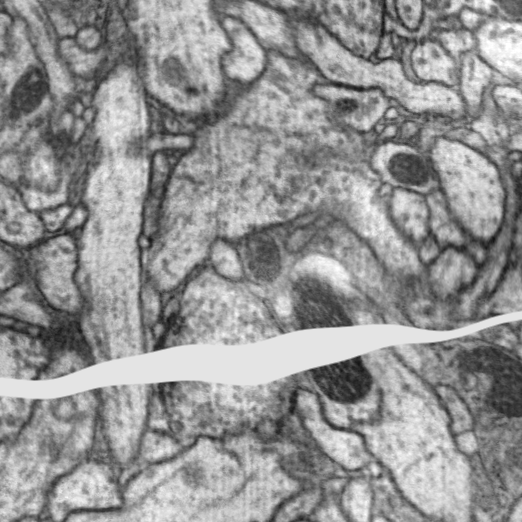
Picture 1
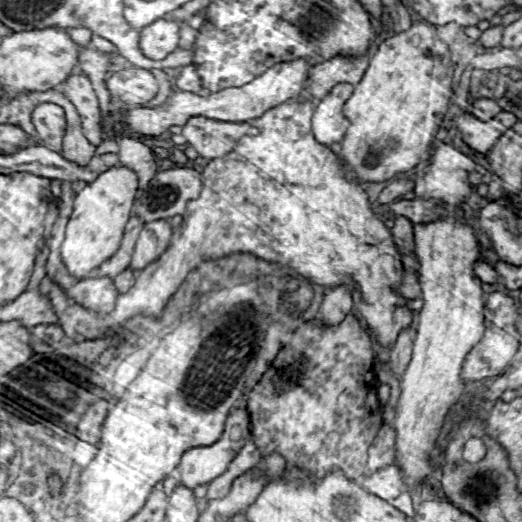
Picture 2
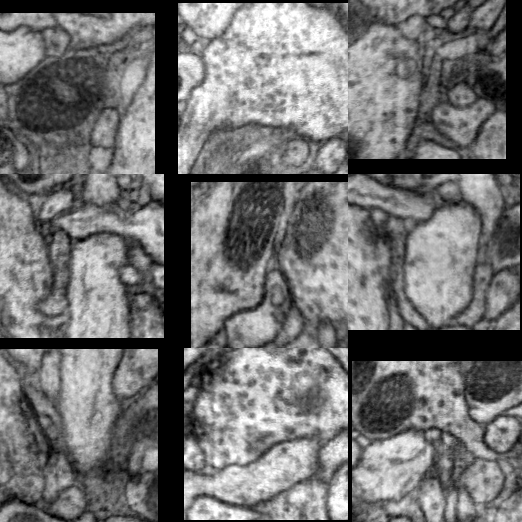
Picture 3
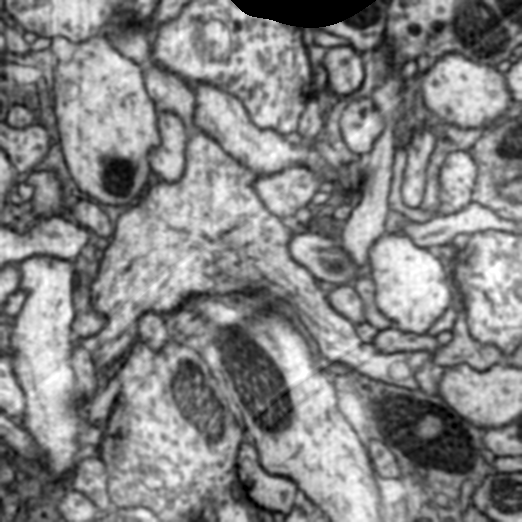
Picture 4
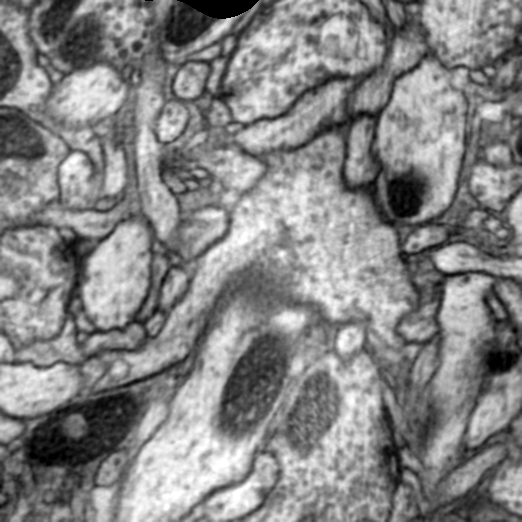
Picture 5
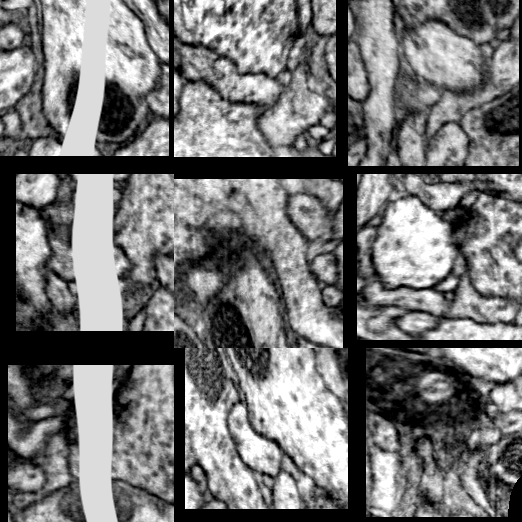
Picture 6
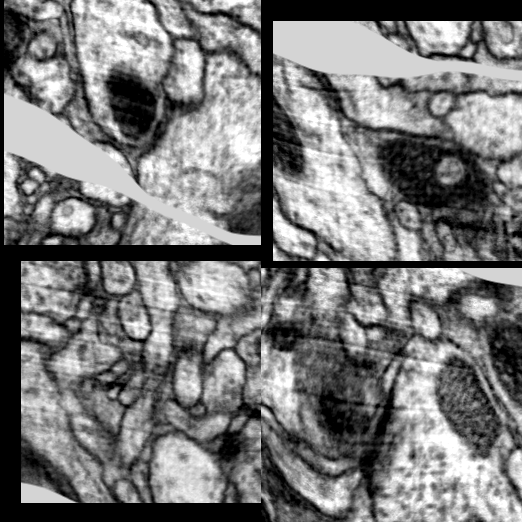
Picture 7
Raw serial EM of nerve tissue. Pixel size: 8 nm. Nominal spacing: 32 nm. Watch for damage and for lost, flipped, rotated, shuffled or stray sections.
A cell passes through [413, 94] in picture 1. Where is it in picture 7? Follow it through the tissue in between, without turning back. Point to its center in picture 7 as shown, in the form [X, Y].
[216, 31]

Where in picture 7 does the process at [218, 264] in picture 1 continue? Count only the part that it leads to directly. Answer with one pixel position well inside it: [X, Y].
[426, 321]

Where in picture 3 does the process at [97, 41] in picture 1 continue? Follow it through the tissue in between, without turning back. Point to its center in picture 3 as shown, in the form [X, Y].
[462, 96]

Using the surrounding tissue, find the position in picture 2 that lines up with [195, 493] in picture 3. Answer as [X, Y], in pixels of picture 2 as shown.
[190, 112]

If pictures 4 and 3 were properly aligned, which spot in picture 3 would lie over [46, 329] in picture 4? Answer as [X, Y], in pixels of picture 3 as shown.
[92, 301]

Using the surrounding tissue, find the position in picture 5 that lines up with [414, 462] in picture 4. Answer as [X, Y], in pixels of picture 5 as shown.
[82, 464]

